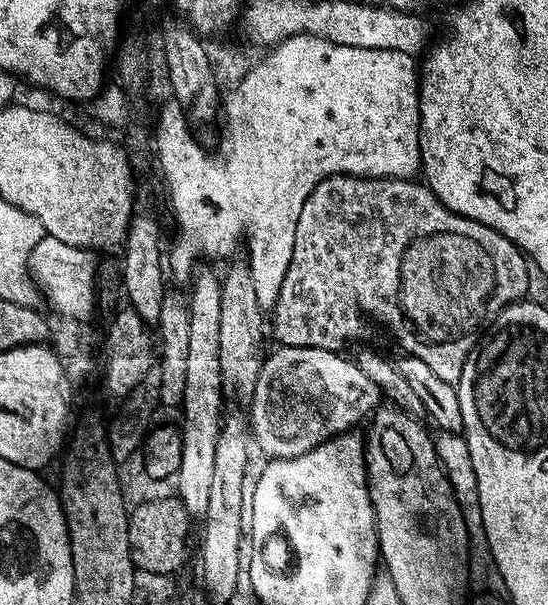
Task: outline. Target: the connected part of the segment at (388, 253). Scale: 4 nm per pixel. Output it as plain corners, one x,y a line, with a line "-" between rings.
333,174
316,188
304,200
304,208
300,208
300,220
296,220
296,236
292,244
292,260
288,264
288,272
284,272
284,284
280,286
280,296
272,311
272,334
284,346
312,346
325,350
343,349
345,342
358,338
362,334
362,310
366,314
375,314
388,329
394,333
394,338
403,346
405,353
412,358
424,360
440,380
457,384
460,372
464,372
464,360
478,345
487,326
504,307
513,302
522,302
527,297
528,259
518,247
504,237
498,230
488,228
471,218
452,212
431,192
429,186
418,180
409,178
364,178
356,174

